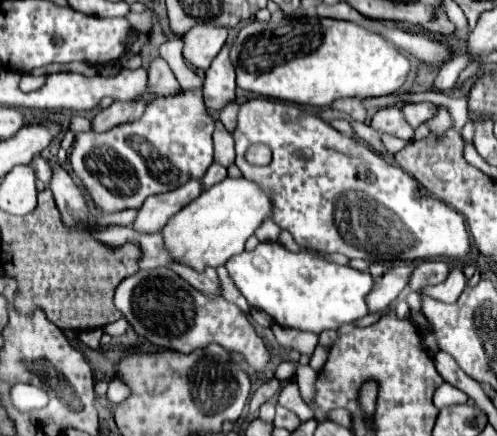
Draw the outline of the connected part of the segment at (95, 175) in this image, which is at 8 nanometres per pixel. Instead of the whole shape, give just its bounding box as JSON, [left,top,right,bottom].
[70,91,214,213]

